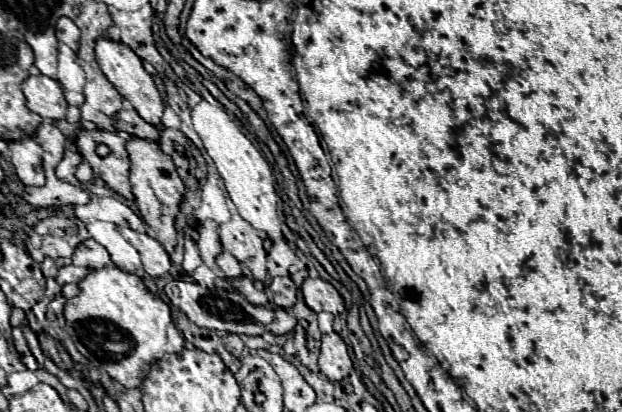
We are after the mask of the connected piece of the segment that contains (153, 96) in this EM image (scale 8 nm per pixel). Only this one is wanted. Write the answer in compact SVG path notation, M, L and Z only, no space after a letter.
M100 38L96 42L96 60L104 72L104 76L112 82L112 86L136 108L136 112L140 114L142 120L146 120L152 126L162 128L162 114L164 114L164 102L156 90L156 84L152 80L152 76L144 70L142 60L122 42L114 42L110 38Z

